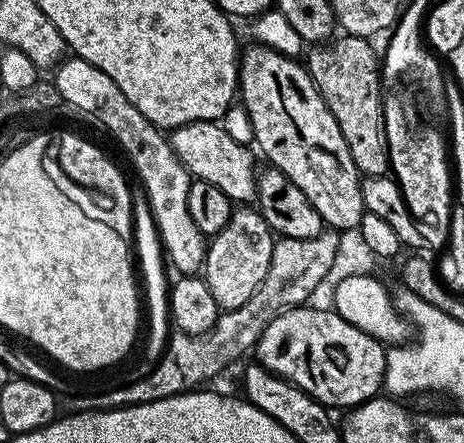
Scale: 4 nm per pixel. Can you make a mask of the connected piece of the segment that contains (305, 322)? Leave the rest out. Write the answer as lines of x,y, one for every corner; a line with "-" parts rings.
314,304
293,306
292,309
276,315
268,328
264,328
256,347
257,361
262,367
276,377
299,386
304,392
308,392
308,396
312,396
327,408
353,408
375,397
383,389
386,351
387,347
383,343
368,332
348,324
348,320
340,317
337,310
317,310

